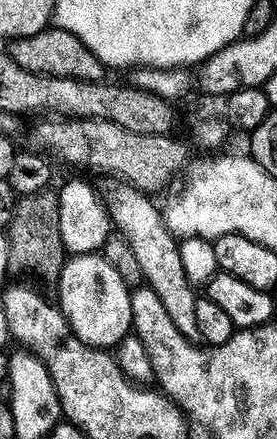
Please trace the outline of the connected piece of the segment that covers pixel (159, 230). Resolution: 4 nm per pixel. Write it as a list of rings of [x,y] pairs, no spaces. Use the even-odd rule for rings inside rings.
[[[139,188],[119,190],[115,194],[116,208],[123,210],[124,220],[131,225],[122,227],[121,232],[129,240],[133,252],[137,252],[139,272],[145,282],[147,278],[146,285],[153,292],[157,292],[161,304],[165,304],[165,312],[169,312],[173,324],[177,324],[181,336],[187,337],[188,334],[191,334],[188,340],[195,343],[195,334],[199,331],[197,328],[197,308],[195,307],[197,290],[185,274],[180,243],[163,222],[160,207],[154,206],[151,214],[139,214],[139,210],[135,210],[135,198],[139,198],[139,206],[147,206],[152,202],[152,199]]]

